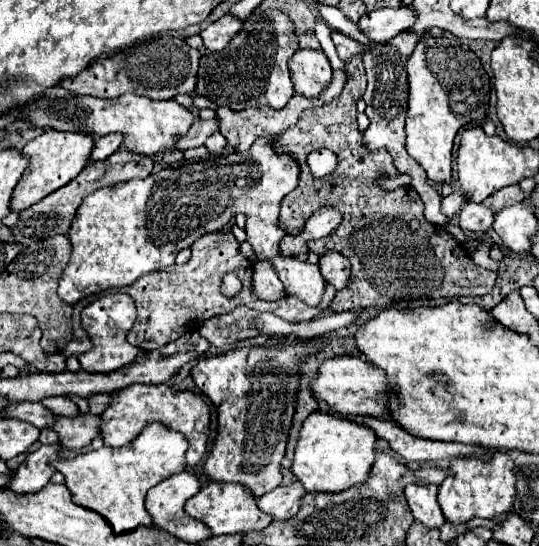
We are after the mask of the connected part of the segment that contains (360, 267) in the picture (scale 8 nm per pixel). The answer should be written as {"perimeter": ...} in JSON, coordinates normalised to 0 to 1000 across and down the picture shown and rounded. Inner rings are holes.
{"perimeter":[[[657,103],[649,114],[642,114],[642,136],[649,143],[623,183],[560,205],[553,227],[538,231],[508,264],[516,278],[542,282],[560,311],[553,344],[523,366],[519,414],[534,429],[553,429],[564,407],[590,381],[620,377],[635,388],[635,407],[620,429],[612,429],[605,440],[575,443],[575,462],[597,469],[605,458],[623,458],[653,484],[649,516],[620,542],[612,568],[657,571],[686,560],[816,560],[850,546],[887,546],[905,538],[920,516],[920,502],[883,487],[842,432],[787,399],[787,374],[768,344],[742,341],[724,355],[701,344],[698,330],[705,315],[735,322],[738,311],[731,308],[727,286],[716,278],[716,271],[705,271],[705,278],[679,278],[679,264],[672,264],[672,245],[660,227],[660,187],[679,165],[672,103]],[[586,271],[623,271],[627,304],[616,322],[579,330],[568,289]],[[776,505],[783,505],[779,520],[772,513]]]}

